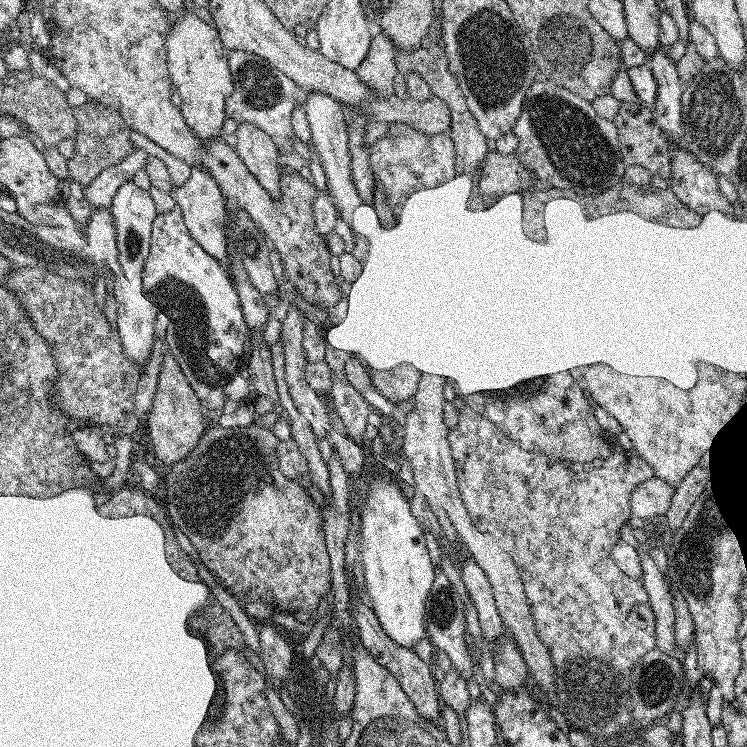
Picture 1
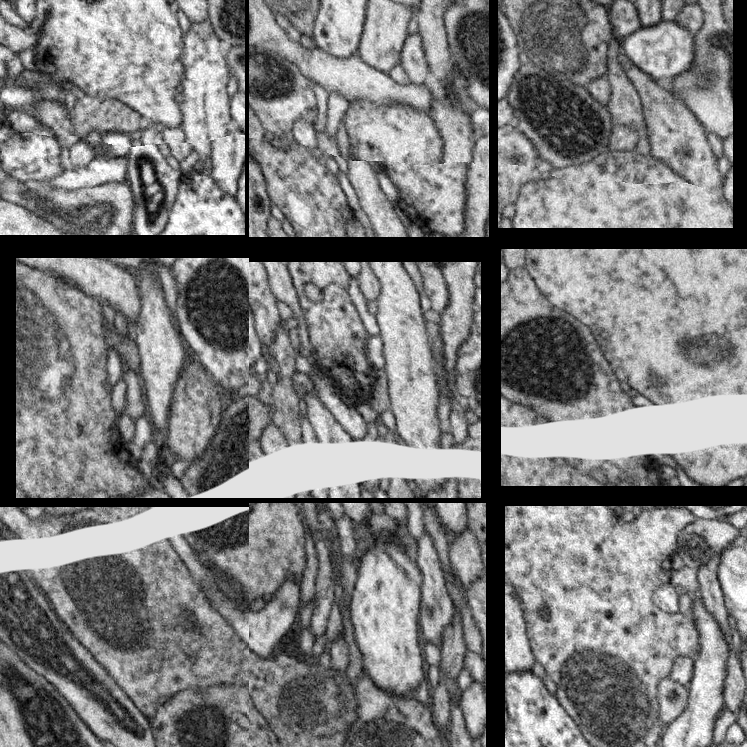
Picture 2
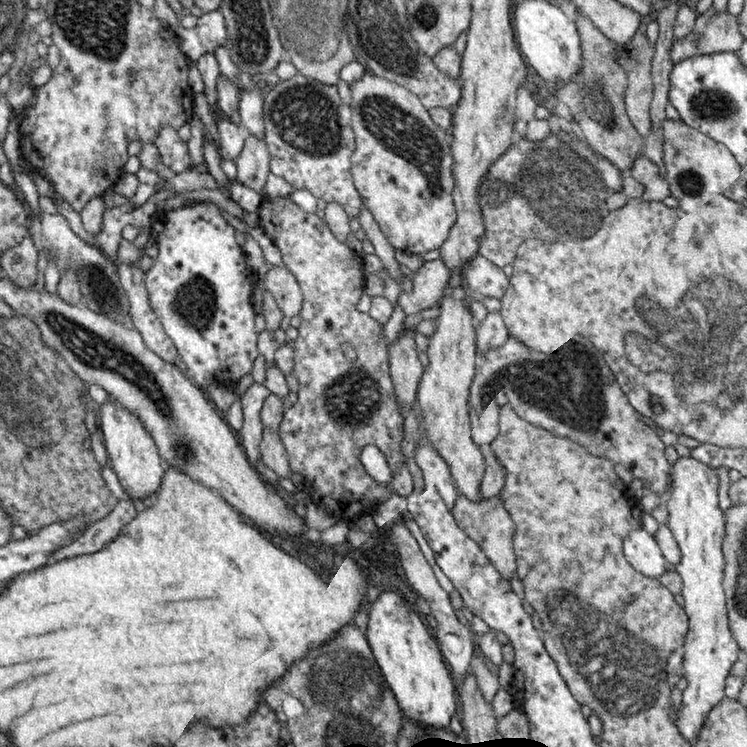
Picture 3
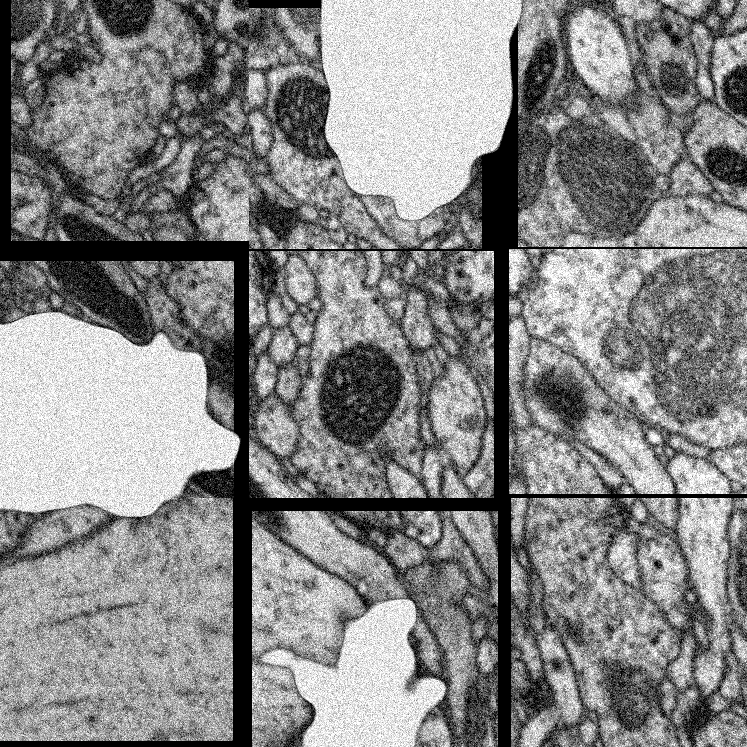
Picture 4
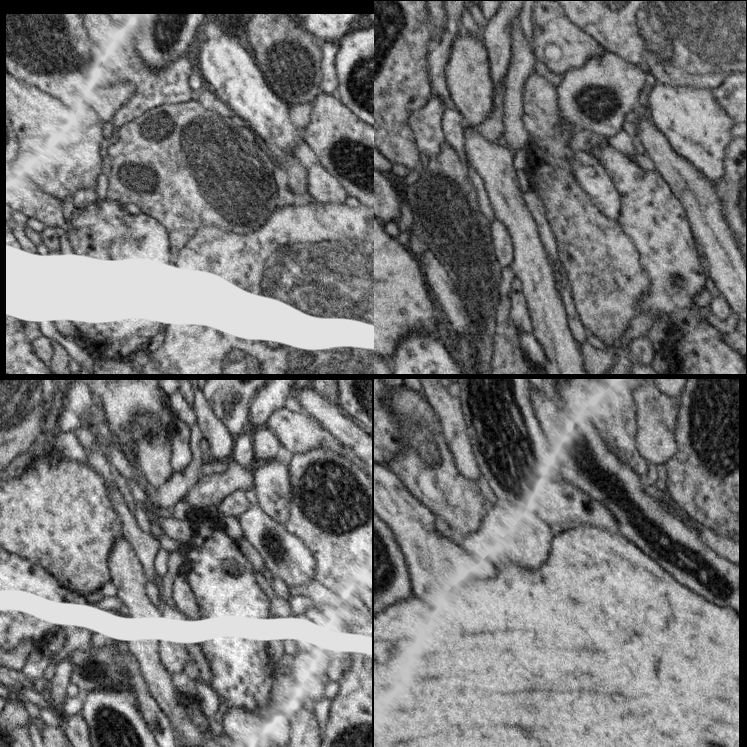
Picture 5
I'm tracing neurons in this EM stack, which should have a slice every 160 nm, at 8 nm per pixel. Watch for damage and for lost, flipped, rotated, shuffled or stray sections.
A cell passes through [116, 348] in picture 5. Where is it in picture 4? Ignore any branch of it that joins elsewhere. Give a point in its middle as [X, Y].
[483, 272]

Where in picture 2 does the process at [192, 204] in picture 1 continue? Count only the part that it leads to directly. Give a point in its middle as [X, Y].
[205, 109]

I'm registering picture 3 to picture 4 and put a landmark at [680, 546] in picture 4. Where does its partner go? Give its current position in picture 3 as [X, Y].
[680, 533]

